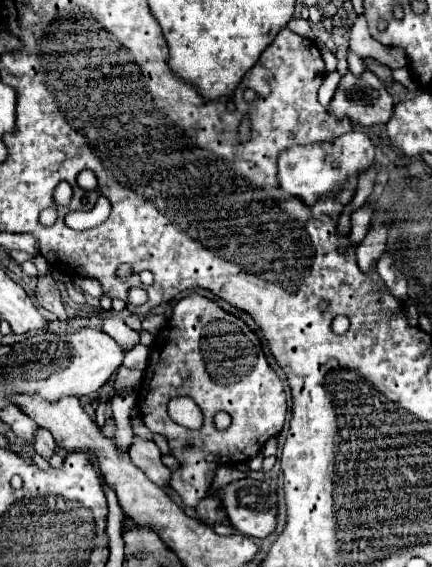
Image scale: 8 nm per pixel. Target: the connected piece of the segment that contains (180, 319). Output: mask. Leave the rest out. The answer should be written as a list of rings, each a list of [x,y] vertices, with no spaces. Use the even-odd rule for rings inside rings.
[[[196,293],[174,305],[174,313],[160,331],[160,337],[154,339],[152,351],[140,385],[138,407],[146,427],[168,439],[170,453],[180,463],[172,473],[172,489],[182,497],[184,505],[196,507],[198,501],[208,495],[218,467],[248,463],[262,451],[270,437],[276,437],[282,431],[286,417],[282,381],[268,365],[260,339],[248,325]],[[180,395],[194,399],[202,409],[204,423],[200,431],[180,427],[168,417],[168,401]],[[218,411],[226,411],[232,417],[226,431],[214,427],[214,415]],[[186,443],[192,443],[192,447],[186,449]]]

